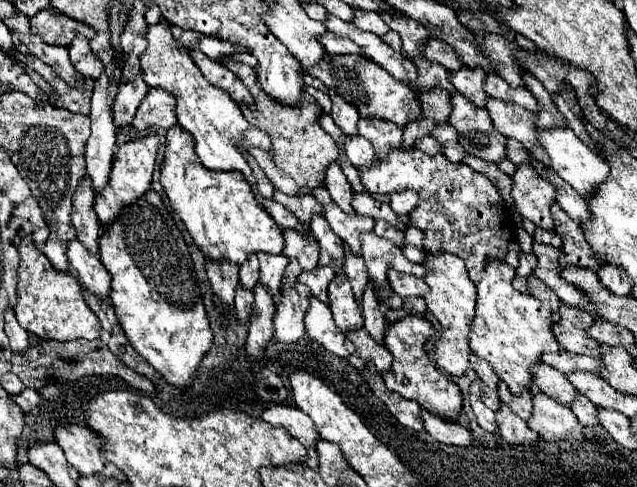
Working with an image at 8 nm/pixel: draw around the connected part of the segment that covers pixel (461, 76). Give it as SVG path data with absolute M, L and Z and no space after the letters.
M462 65L458 71L450 71L450 83L470 103L484 107L484 101L488 99L488 95L482 89L482 75L480 75L480 69L478 67L476 69L470 69L468 65Z

